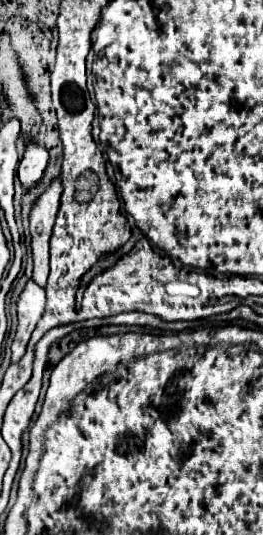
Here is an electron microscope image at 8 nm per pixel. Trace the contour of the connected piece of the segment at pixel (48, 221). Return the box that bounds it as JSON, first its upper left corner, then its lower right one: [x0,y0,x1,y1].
[29,177,61,287]

